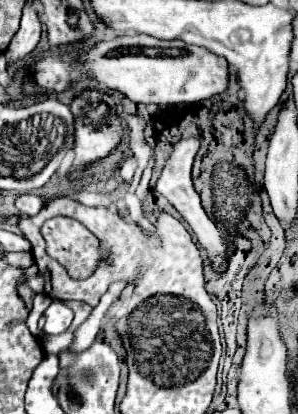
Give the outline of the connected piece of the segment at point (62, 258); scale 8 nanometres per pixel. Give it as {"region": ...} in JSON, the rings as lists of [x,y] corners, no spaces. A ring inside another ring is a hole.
{"region":[[[51,218],[43,224],[41,234],[46,243],[46,251],[55,260],[57,260],[71,278],[75,280],[83,280],[89,278],[99,264],[101,258],[101,246],[99,246],[99,238],[95,234],[91,234],[83,224],[79,224],[77,220],[72,218]]]}

